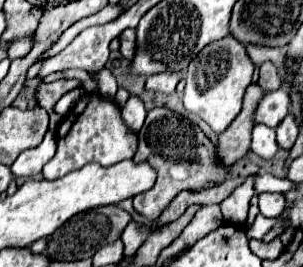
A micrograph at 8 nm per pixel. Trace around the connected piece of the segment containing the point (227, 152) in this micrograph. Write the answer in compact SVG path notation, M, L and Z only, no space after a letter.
M257 83L247 87L245 93L245 101L243 101L243 109L241 113L235 117L235 121L225 129L225 133L219 135L219 143L217 143L217 155L219 155L219 163L231 167L237 159L241 159L247 151L249 151L249 143L251 143L251 125L253 125L253 113L257 107L257 101L263 97L265 93L261 91L261 87Z

